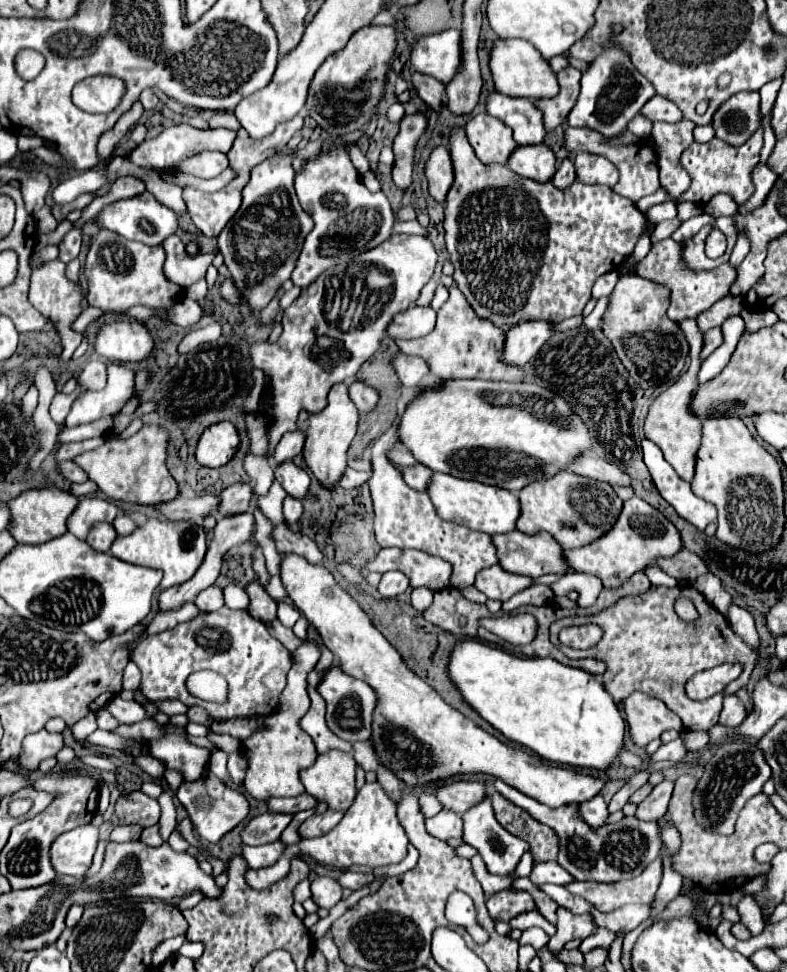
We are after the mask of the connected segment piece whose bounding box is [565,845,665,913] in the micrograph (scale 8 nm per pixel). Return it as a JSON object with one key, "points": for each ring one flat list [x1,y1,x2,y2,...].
{"points":[[661,845,659,859,649,863,645,867,645,871,635,879,613,883,613,885,591,883,591,881,585,881,585,883,575,881,575,883,565,885,565,889,573,895,587,899,601,913,615,911,617,907,623,907,623,905,629,905,629,903,647,903,649,905,649,903,653,903,657,887,661,883,661,873,663,873,661,857,663,857,663,853,665,853,665,845]]}

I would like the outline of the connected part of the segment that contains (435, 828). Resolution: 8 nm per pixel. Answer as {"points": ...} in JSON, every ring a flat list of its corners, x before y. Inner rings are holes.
{"points":[[441,809,437,815,425,819,425,829,431,837,447,841,451,837,461,837,463,835,463,821,457,813]]}

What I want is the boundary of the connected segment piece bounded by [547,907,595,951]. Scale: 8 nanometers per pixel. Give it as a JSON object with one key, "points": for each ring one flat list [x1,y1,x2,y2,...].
{"points":[[559,907,555,927,557,927,557,933,551,937,547,945,551,951,561,951,563,945,571,939,585,939,595,925,591,915,575,915,569,909]]}

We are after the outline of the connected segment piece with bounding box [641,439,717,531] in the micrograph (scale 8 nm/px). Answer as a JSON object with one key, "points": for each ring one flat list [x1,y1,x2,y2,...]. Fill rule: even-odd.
{"points":[[643,439,641,443,643,447,643,459,645,465,653,477,655,487,659,489,661,497,673,505,673,509,687,519,691,525,695,525,697,529,705,529,709,523,717,521,717,509,703,501,701,497,697,497,691,491,691,485,683,479,679,479,679,475,675,473,675,469,665,461,661,449,655,443,649,443,649,439]]}

